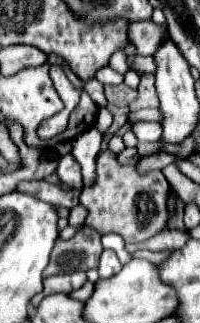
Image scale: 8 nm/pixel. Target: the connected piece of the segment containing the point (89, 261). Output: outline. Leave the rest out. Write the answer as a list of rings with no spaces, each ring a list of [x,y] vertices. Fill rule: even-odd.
[[[83,227],[73,239],[63,241],[61,237],[55,241],[51,261],[43,271],[43,277],[89,271],[99,265],[101,255],[101,235],[91,231],[91,227]]]

